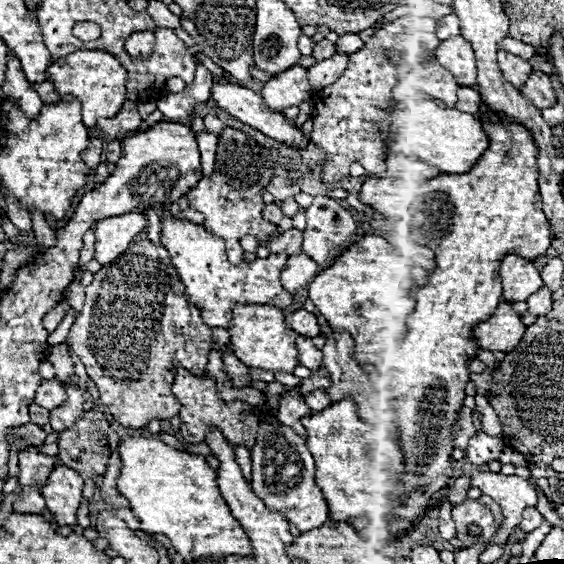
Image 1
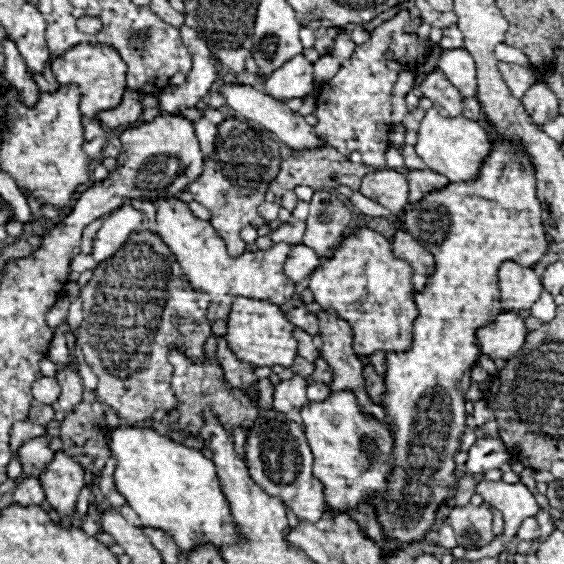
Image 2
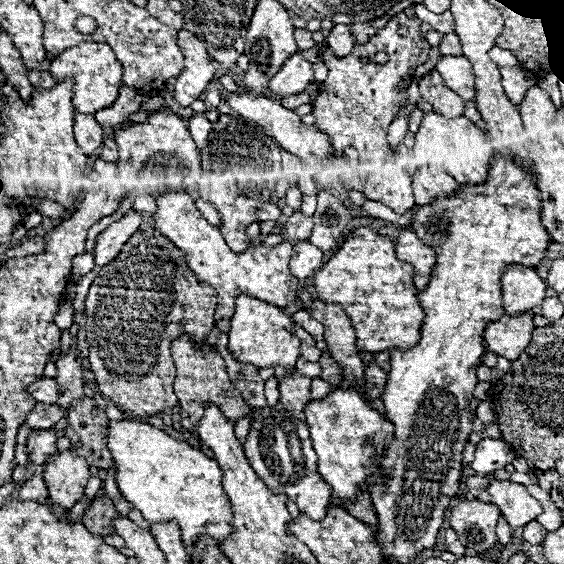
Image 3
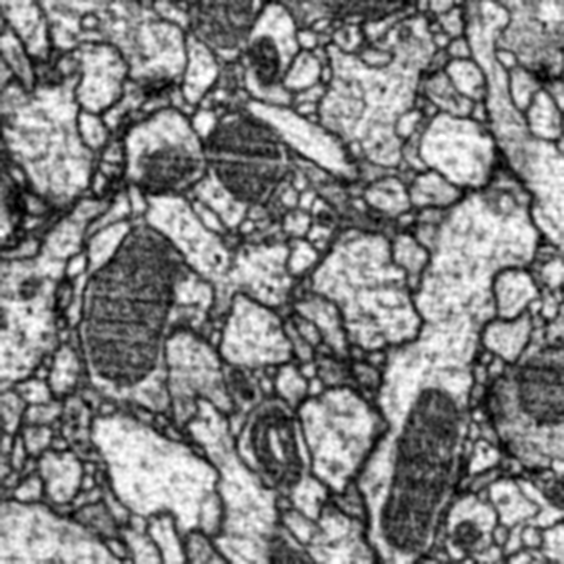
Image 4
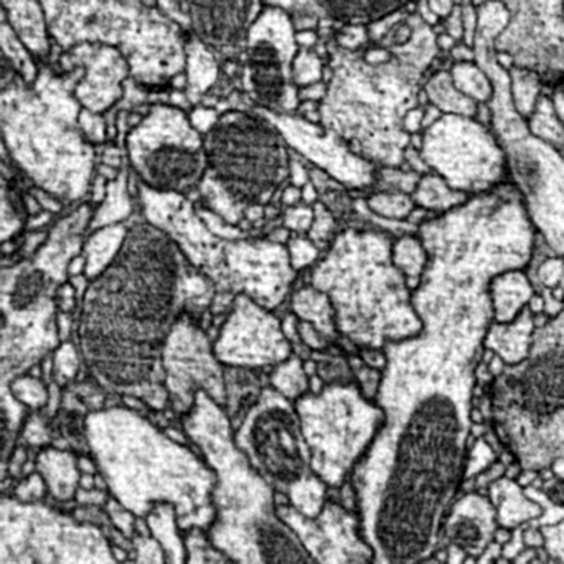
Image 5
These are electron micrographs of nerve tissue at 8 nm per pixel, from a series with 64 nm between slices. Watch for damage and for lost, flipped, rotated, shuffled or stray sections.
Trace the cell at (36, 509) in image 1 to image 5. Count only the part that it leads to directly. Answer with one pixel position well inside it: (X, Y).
(32, 489)

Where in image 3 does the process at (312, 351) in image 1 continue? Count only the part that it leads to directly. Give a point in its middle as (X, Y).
(309, 350)

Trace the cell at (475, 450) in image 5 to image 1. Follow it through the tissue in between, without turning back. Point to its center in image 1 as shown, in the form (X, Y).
(483, 448)

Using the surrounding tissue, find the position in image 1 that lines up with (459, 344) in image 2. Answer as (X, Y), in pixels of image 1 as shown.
(459, 338)

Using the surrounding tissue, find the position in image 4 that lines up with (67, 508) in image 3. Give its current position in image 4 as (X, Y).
(62, 508)

